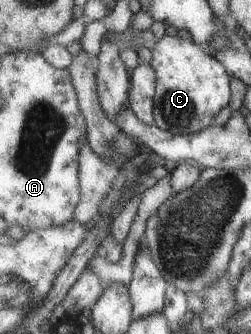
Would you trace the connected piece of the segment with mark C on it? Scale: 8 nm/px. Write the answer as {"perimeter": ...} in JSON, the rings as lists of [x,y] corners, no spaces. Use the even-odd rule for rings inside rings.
{"perimeter":[[[163,36],[154,46],[151,62],[156,70],[154,114],[156,125],[174,135],[198,133],[213,125],[215,117],[232,101],[232,77],[226,66],[192,39]]]}

